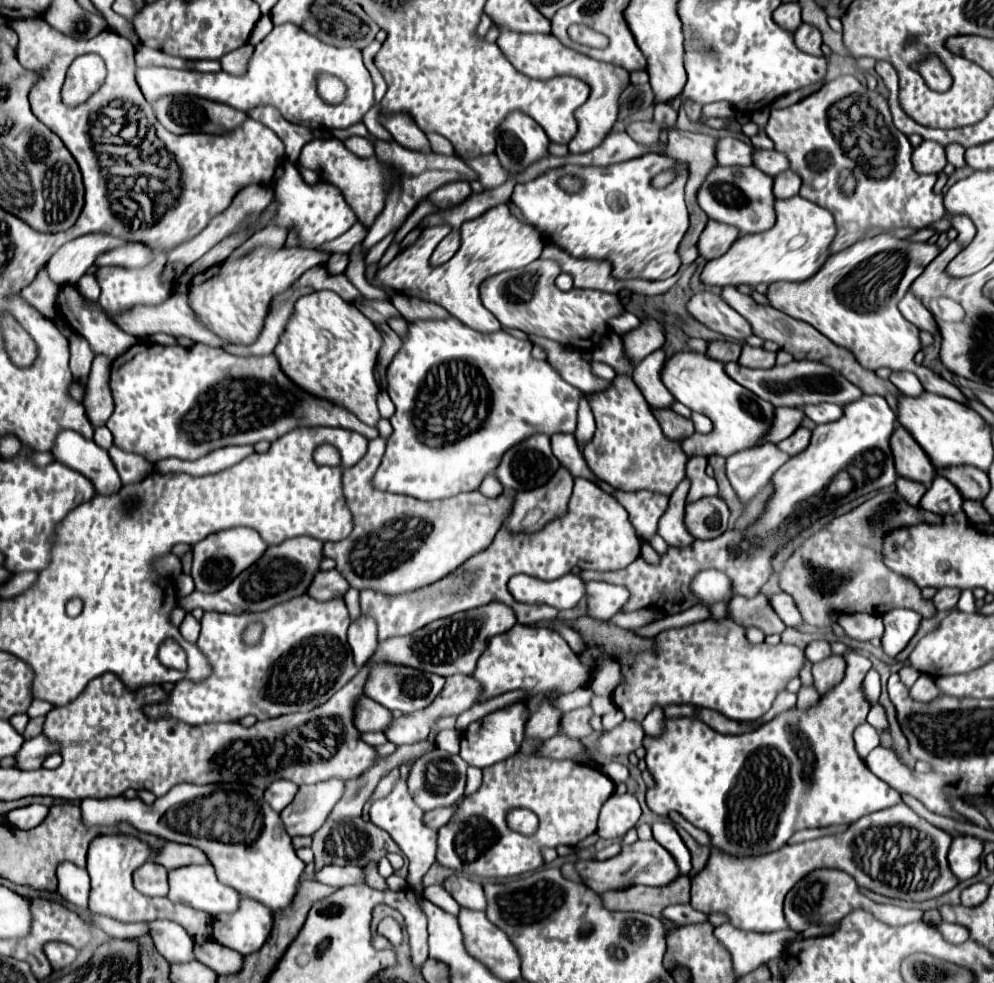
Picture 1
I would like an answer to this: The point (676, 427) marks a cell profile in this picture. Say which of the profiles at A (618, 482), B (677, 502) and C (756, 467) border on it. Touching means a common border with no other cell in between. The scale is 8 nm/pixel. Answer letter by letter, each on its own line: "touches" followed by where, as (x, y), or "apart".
A: touches (661, 428)
B: apart
C: apart

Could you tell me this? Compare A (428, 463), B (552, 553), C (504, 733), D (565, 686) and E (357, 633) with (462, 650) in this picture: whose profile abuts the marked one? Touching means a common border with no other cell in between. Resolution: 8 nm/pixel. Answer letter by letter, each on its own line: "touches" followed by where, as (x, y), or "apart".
A: apart
B: touches (454, 614)
C: apart
D: touches (487, 645)
E: touches (375, 649)

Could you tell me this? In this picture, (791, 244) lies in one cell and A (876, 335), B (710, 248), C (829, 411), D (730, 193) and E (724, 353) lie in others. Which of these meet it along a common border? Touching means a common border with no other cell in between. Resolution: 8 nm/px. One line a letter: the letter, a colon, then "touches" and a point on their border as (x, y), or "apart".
A: touches (802, 280)
B: touches (726, 250)
C: apart
D: touches (768, 228)
E: apart

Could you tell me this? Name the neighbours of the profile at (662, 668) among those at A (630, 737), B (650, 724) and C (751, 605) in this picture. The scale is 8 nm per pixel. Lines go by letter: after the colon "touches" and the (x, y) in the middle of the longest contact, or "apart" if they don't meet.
A: touches (632, 719)
B: touches (651, 709)
C: touches (736, 622)

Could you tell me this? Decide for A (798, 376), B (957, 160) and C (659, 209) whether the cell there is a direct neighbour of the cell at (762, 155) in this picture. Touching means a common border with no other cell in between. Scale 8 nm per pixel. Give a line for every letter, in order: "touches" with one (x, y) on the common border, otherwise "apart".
A: apart
B: apart
C: apart

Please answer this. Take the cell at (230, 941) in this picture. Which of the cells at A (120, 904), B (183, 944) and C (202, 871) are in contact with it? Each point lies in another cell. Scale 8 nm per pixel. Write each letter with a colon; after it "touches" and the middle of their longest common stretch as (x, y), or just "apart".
A: touches (211, 927)
B: apart
C: touches (230, 912)

